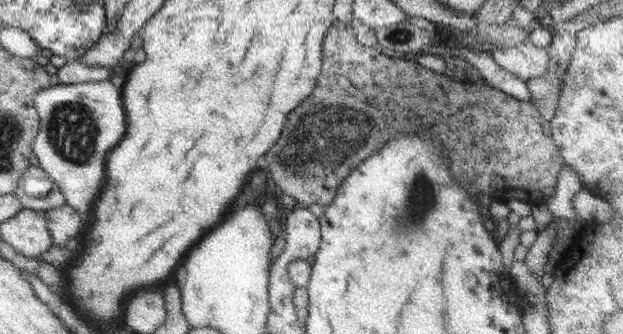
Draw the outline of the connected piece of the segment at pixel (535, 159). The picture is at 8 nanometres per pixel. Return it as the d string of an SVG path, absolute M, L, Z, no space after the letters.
M334 19L330 25L327 35L323 40L322 51L322 66L321 76L317 79L315 90L302 102L300 108L290 112L290 122L286 122L282 136L278 138L278 142L274 144L274 148L264 156L268 160L268 170L272 172L274 178L274 186L278 188L280 194L287 194L296 199L298 206L308 207L318 204L328 206L336 199L337 188L342 184L342 181L358 166L362 164L365 158L377 153L384 148L394 136L400 134L422 134L426 140L436 140L440 142L442 158L447 158L447 167L453 172L454 178L459 182L460 186L468 191L471 195L484 192L492 199L500 199L502 202L518 200L528 205L543 204L548 202L555 193L559 172L565 167L565 160L561 155L558 145L554 143L552 137L552 126L549 120L546 120L537 108L530 101L515 100L512 96L504 94L496 88L490 87L488 84L481 86L480 82L462 82L454 81L443 74L437 74L429 68L418 66L416 62L404 62L398 58L391 58L388 55L381 53L380 49L375 47L366 47L361 45L355 37L351 28L348 28L341 20Z

